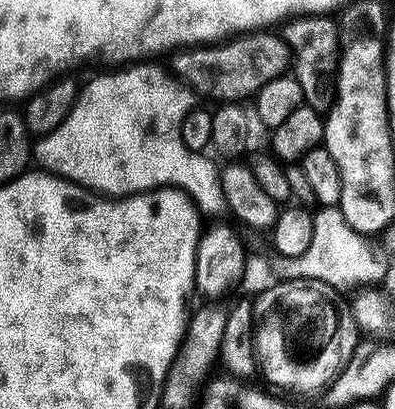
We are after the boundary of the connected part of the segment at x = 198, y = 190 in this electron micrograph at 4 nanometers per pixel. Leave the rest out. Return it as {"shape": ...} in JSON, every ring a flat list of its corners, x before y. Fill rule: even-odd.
{"shape":[[126,64,121,68,110,68,107,74,96,75,87,86,85,83,81,87,78,99,74,101,72,112,64,120,64,124,56,127,51,134,41,135,33,143,33,157,36,159,36,162,42,165,39,167,43,171,57,174,59,178,67,178,70,182,74,182,78,186,84,186,87,190,99,196,129,196,132,194,144,194,147,190,173,188,175,190,181,190,198,207,203,215,223,213,226,210,226,201,224,200,224,188,222,187,219,163,216,164,212,159,206,158,210,156,207,156,205,153,187,148,184,140,180,136,180,124,184,124,184,116,188,116,188,112,195,109,196,102,194,101,196,101,196,95,189,86,179,82,167,73,165,69,162,71,160,67,150,65,154,64]]}

